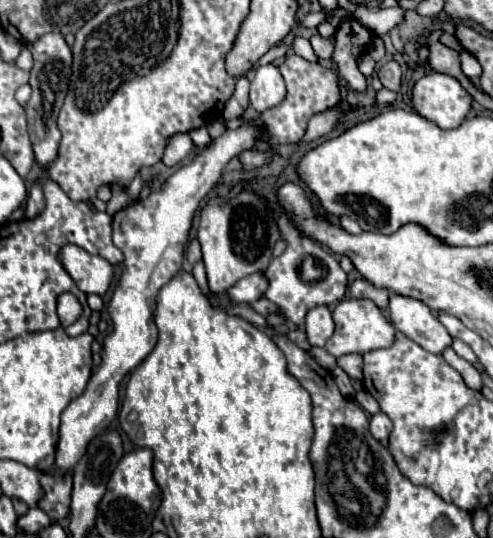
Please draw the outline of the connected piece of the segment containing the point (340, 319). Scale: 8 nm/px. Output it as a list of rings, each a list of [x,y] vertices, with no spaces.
[[[368,299],[340,301],[336,305],[332,317],[334,317],[334,323],[336,323],[336,331],[326,341],[324,349],[334,357],[342,357],[342,355],[348,355],[348,353],[360,353],[362,355],[362,353],[368,353],[368,351],[374,351],[374,349],[390,347],[396,341],[396,329],[382,315],[382,311]]]

